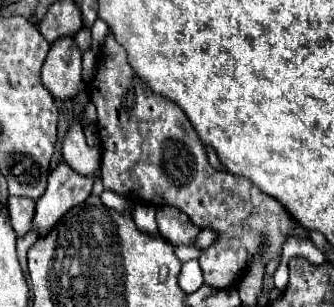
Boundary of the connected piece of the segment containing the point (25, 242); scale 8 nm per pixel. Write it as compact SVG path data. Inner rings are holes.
M29 231L27 234L25 234L23 237L19 237L17 239L17 254L18 259L20 262L20 265L22 266L22 270L25 274L28 273L28 260L27 260L27 254L29 251L29 248L35 241L37 240L37 234L33 231Z

